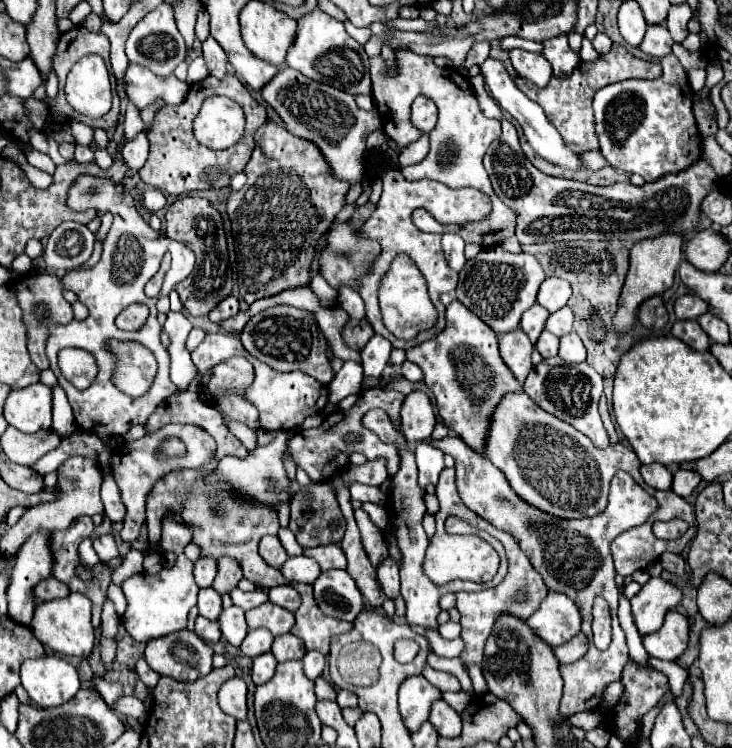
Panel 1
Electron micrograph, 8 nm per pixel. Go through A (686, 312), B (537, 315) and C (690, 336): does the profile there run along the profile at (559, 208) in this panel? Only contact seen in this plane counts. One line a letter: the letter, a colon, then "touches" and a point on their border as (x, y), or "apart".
A: apart
B: apart
C: apart

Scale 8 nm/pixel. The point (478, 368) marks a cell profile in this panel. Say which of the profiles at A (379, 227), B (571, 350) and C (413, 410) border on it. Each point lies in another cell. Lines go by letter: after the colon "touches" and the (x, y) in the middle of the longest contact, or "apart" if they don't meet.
A: touches (435, 336)
B: apart
C: touches (435, 409)

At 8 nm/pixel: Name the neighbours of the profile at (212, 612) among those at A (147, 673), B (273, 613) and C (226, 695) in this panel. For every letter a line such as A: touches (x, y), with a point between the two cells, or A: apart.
A: apart
B: apart
C: apart

